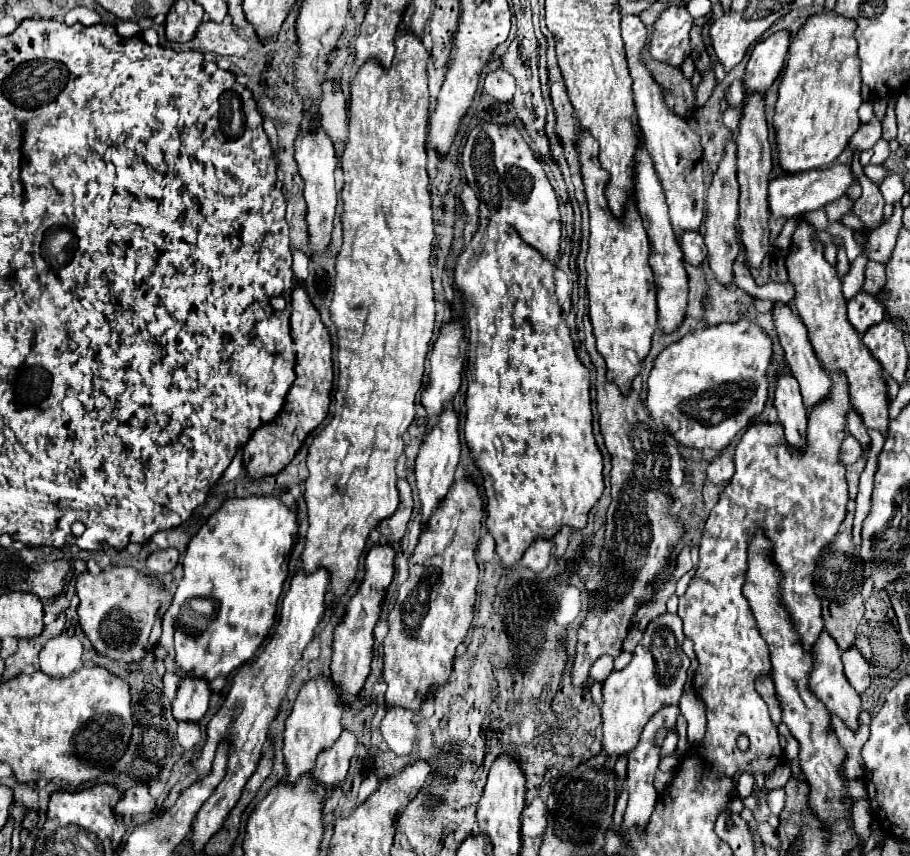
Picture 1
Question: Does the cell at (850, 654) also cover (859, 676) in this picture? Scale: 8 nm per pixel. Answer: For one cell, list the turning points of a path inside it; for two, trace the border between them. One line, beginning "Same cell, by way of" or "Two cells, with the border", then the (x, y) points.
Same cell, by way of (859, 665)

